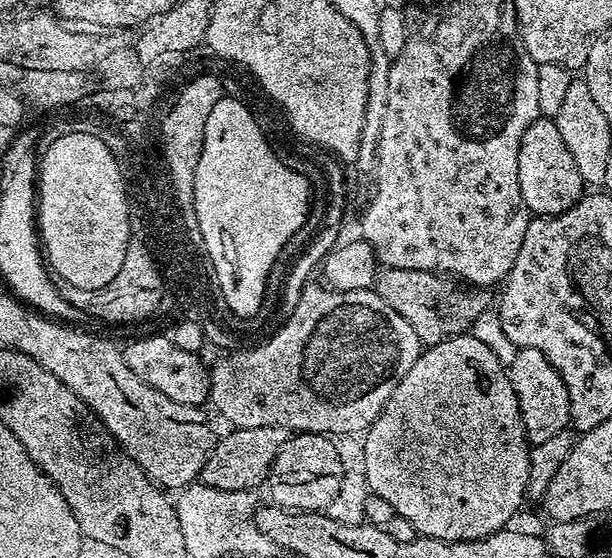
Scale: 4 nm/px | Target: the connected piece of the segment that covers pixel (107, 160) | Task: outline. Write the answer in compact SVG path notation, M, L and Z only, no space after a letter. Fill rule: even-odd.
M93 134L61 139L45 159L45 239L49 239L49 251L53 251L53 259L41 259L41 271L47 279L79 289L99 289L119 273L128 250L127 201L119 182L120 169L108 145Z

